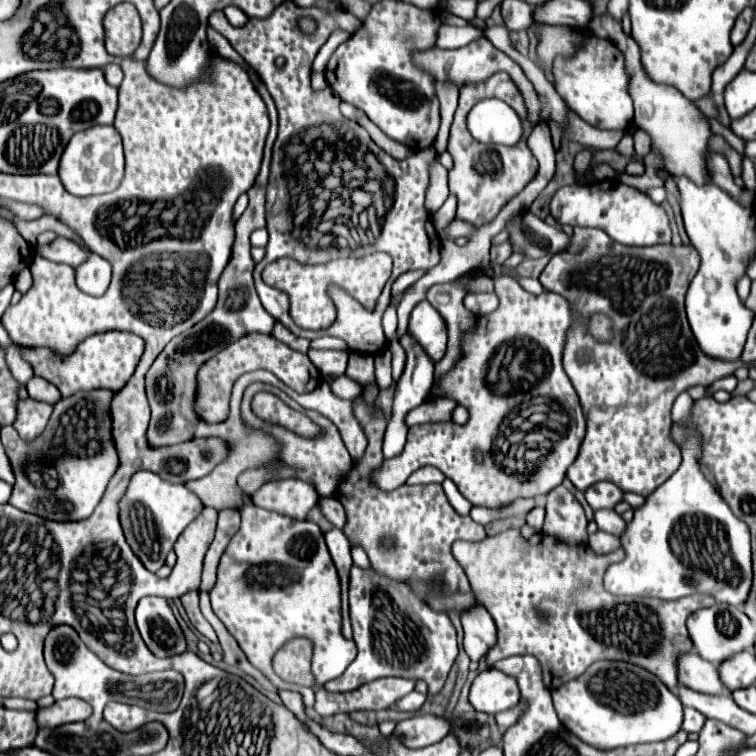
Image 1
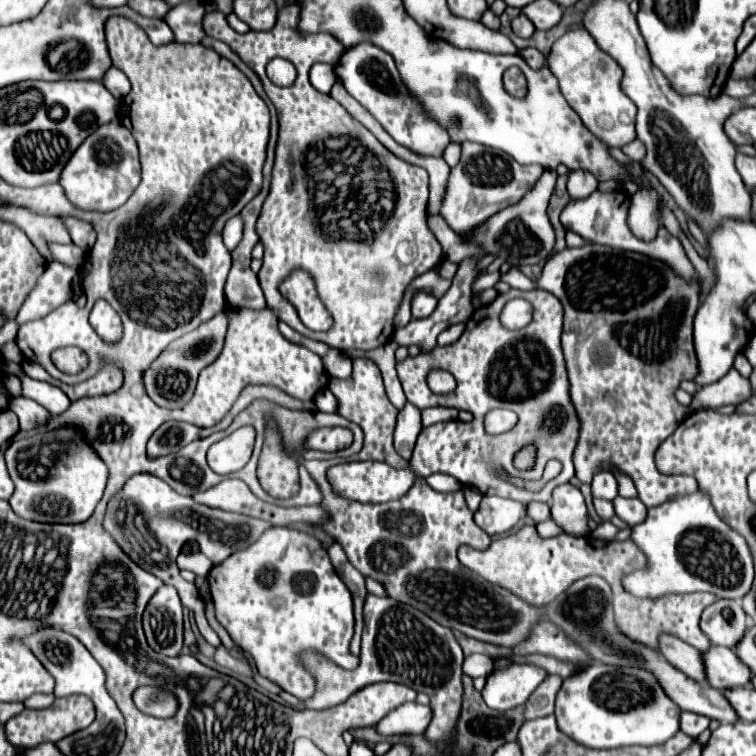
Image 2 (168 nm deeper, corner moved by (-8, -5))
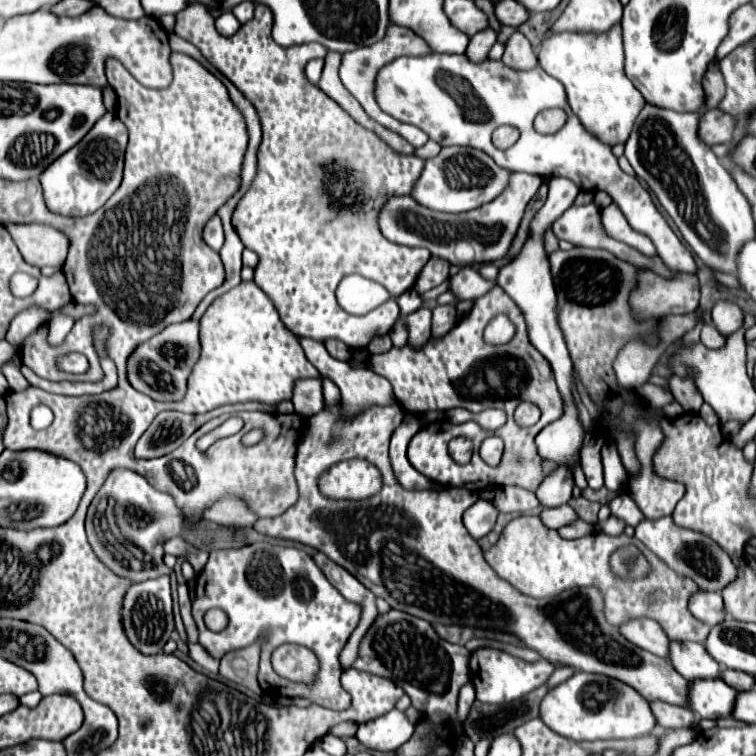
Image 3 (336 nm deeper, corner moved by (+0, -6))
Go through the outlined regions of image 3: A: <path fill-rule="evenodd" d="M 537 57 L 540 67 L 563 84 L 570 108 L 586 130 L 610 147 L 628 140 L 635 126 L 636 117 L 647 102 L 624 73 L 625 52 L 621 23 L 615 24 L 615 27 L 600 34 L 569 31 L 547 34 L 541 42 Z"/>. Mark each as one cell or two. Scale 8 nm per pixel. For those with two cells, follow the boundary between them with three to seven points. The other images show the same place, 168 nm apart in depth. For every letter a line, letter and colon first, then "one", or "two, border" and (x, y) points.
A: one

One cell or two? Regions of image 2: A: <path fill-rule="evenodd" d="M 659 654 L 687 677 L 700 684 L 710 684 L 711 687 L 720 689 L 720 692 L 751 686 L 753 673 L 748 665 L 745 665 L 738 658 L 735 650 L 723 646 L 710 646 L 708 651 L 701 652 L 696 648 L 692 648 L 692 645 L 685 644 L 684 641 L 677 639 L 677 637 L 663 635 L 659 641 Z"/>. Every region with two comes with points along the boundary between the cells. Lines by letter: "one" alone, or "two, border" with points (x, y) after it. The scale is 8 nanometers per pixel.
A: two, border (703, 652), (706, 668), (708, 683)

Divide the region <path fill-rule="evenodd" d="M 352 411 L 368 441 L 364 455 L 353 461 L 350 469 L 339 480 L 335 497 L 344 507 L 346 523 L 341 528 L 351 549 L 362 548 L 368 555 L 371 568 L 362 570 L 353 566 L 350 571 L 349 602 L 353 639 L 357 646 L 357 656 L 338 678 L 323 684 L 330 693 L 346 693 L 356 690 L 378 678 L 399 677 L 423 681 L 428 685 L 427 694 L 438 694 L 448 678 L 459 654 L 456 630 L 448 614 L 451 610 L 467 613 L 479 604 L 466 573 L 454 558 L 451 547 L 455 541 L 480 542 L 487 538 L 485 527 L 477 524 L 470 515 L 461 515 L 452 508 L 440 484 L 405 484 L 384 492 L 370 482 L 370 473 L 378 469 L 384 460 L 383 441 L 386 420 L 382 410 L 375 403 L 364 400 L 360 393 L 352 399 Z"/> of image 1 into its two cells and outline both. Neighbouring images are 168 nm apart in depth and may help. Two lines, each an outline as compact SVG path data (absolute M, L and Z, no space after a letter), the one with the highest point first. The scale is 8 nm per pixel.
M360 393L357 398L352 399L352 411L358 424L368 441L364 455L358 461L353 461L350 469L343 473L341 480L339 480L337 490L335 490L335 497L344 507L346 514L346 523L341 528L344 536L347 537L351 549L355 547L362 548L368 555L369 564L375 572L392 578L393 580L400 580L408 587L415 591L427 604L432 607L432 610L449 613L451 610L456 612L467 613L471 607L479 604L471 584L466 577L466 573L460 564L454 558L451 547L455 541L480 542L487 538L485 527L477 524L470 518L470 515L461 515L452 508L450 502L440 484L427 485L408 485L405 484L391 490L384 492L370 482L370 473L374 469L378 469L384 460L383 441L386 431L386 420L382 410L376 408L375 403L368 403L364 400L364 394Z
M353 566L349 578L349 614L354 632L353 639L357 646L357 656L343 674L323 684L324 690L330 693L352 692L359 686L378 678L399 677L426 682L427 694L438 694L459 654L457 632L448 614L432 610L432 607L428 607L415 594L415 591L408 587L408 584L382 576L372 567L362 570Z

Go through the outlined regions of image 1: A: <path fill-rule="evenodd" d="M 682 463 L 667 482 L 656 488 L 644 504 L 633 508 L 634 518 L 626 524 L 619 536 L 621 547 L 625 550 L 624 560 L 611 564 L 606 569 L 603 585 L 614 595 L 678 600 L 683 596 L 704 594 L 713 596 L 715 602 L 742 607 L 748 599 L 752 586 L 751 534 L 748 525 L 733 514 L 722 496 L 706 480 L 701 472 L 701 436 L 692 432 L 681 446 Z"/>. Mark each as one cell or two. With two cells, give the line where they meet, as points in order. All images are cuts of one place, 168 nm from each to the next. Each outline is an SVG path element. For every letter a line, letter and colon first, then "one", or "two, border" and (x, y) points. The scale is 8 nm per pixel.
A: one

